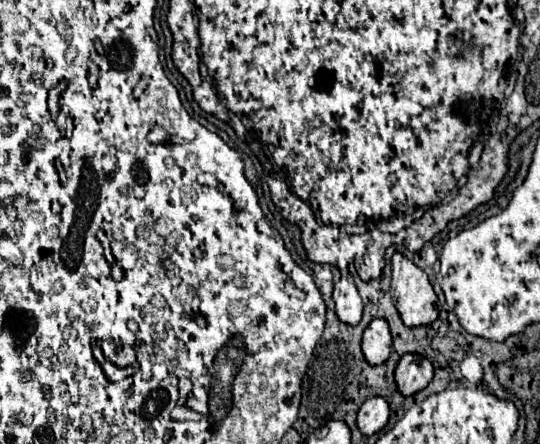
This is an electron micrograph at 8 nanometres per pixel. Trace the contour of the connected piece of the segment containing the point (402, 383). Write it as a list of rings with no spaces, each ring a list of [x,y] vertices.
[[[402,355],[396,365],[394,379],[402,395],[414,395],[432,381],[432,363],[424,355]]]

